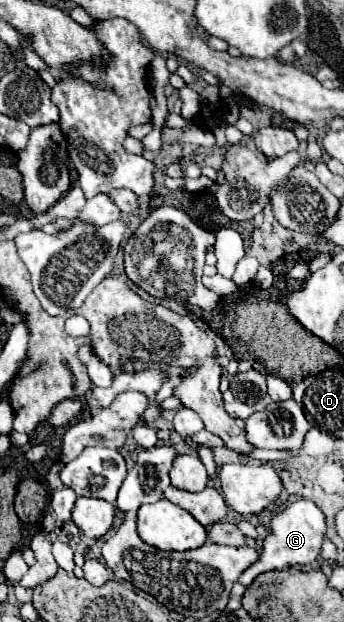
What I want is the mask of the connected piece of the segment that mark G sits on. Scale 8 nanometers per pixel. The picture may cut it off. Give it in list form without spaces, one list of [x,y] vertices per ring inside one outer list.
[[[297,498],[285,510],[275,514],[271,528],[273,528],[271,534],[263,542],[263,552],[259,556],[259,562],[255,562],[253,566],[245,570],[238,579],[238,582],[245,587],[249,586],[259,574],[269,572],[269,570],[283,570],[291,564],[301,564],[301,566],[313,564],[321,552],[327,524],[325,524],[325,514],[315,502]]]

